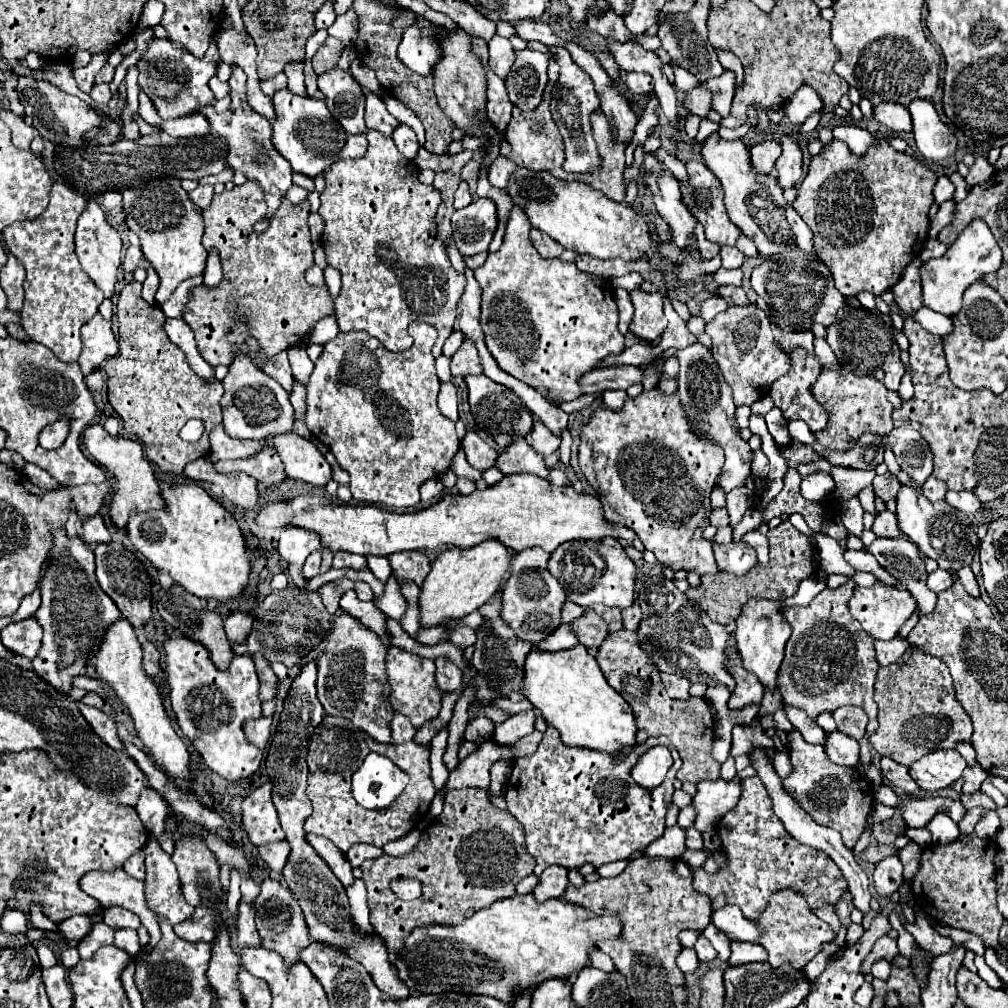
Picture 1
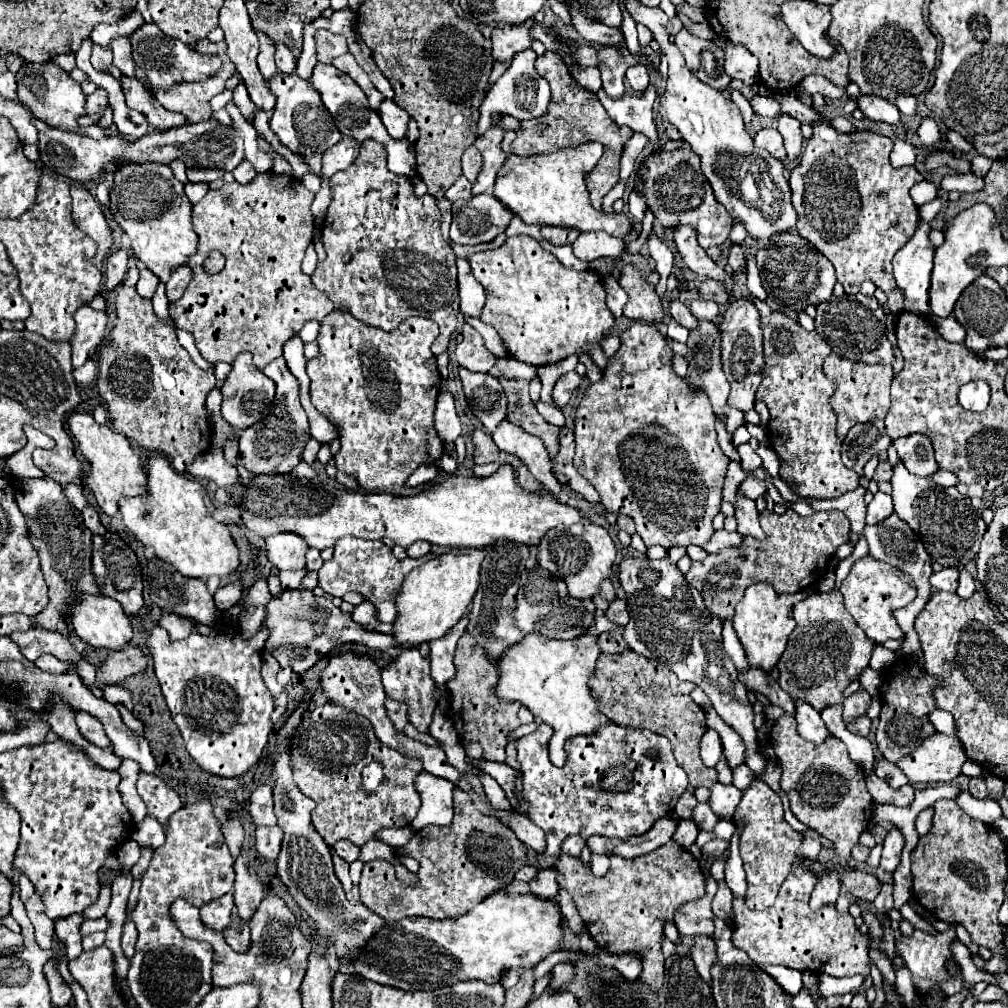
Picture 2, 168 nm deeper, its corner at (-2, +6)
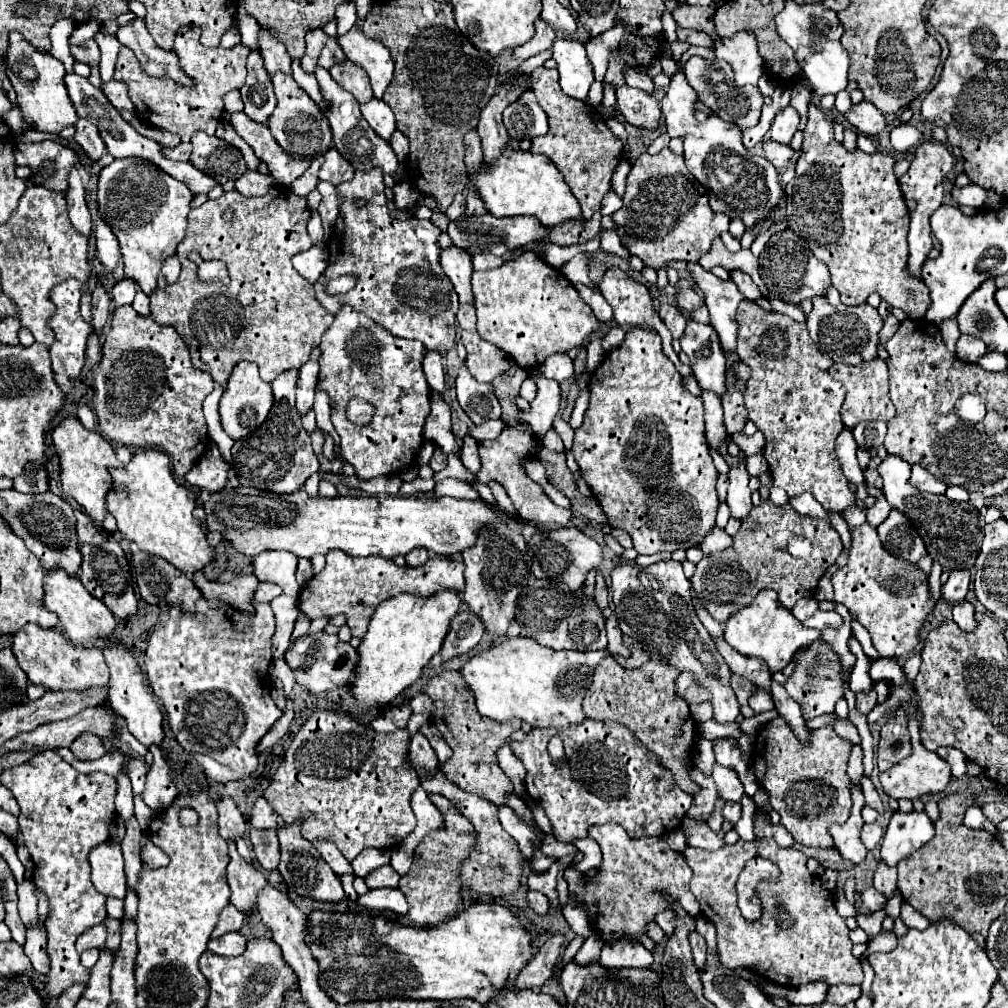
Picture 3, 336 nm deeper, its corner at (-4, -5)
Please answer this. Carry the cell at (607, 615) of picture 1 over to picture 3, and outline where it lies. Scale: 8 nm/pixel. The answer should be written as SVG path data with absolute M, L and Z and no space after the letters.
M602 573L596 575L596 597L594 599L602 611L608 607L608 591L606 591L606 583L604 583Z

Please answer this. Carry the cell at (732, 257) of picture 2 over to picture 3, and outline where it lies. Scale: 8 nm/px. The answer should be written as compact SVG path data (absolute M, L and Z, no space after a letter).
M740 269L730 271L730 279L736 283L736 287L740 289L740 293L748 299L748 301L756 301L760 297L760 291L756 287L756 283L752 281L752 277Z

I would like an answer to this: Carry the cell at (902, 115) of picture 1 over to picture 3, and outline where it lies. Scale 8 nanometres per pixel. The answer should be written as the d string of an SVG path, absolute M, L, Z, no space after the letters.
M868 101L852 105L852 109L844 117L856 127L858 133L864 135L878 135L888 127L886 117Z

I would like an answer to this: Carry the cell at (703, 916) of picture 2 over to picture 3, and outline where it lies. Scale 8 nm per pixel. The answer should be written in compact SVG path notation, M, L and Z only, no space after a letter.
M664 911L662 915L658 915L656 923L666 931L666 935L672 935L676 929L676 919L678 919L678 915L674 911Z

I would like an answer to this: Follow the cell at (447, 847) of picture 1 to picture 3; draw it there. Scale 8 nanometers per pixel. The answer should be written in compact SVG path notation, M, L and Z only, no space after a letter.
M430 795L432 803L442 811L446 819L446 829L436 831L426 835L416 851L414 851L414 863L398 883L398 889L406 895L406 901L410 905L406 919L414 927L436 927L442 925L444 921L450 921L456 911L458 911L458 901L460 901L460 891L462 885L458 881L460 877L460 863L470 857L470 851L474 849L476 843L476 831L472 823L442 795Z

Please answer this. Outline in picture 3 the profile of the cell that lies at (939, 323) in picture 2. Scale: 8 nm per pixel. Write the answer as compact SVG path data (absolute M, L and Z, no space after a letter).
M960 335L958 343L956 343L956 351L958 351L958 359L962 359L966 363L976 363L976 359L986 353L986 345L978 337Z

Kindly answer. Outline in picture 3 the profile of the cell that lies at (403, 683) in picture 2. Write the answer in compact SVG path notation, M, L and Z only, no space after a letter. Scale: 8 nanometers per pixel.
M416 731L412 741L410 741L410 751L408 751L408 757L412 759L414 765L418 765L420 769L426 769L426 771L432 771L438 767L438 759L436 759L436 753L434 749L430 747L428 739Z

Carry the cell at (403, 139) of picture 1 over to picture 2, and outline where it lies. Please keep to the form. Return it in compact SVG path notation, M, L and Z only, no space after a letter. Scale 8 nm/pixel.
M384 98L384 102L378 108L378 114L380 114L382 124L386 126L386 130L392 138L396 138L396 140L406 138L406 126L408 126L408 120L410 120L406 110L396 106L392 100Z

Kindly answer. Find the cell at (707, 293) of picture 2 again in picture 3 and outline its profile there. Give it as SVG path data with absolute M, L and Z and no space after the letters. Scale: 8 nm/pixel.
M680 289L678 291L678 307L684 311L694 311L704 305L704 299L694 289Z

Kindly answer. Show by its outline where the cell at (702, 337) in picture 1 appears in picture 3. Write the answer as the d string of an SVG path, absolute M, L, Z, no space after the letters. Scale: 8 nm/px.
M662 303L660 307L660 319L666 323L666 327L670 329L674 339L680 339L684 335L686 329L686 317L682 315L682 311L670 303Z

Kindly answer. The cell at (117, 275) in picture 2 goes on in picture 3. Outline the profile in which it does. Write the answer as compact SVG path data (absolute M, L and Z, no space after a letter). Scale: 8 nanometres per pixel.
M96 285L96 289L92 291L92 325L96 329L96 333L100 333L100 329L104 327L106 319L108 319L108 311L110 311L110 295L106 293L104 285Z

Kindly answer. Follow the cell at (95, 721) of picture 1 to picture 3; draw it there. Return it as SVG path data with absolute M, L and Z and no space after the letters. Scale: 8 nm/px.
M80 735L72 745L70 745L72 753L78 759L98 759L106 753L102 741L96 735Z

